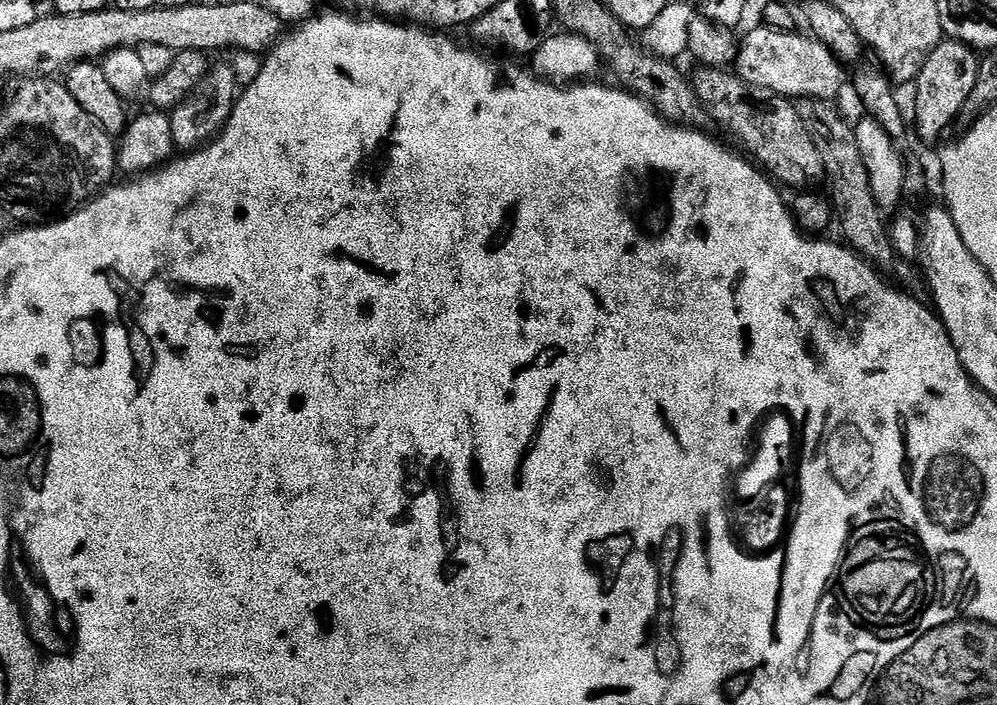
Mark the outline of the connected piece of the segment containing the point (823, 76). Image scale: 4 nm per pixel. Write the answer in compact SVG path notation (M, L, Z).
M759 26L752 28L745 34L744 40L739 41L736 49L736 62L734 71L737 76L750 82L754 86L762 86L764 92L772 92L776 96L789 98L811 98L814 100L835 101L836 95L844 88L845 65L839 57L832 53L820 40L815 40L811 35L799 36L796 30L779 32L777 28Z

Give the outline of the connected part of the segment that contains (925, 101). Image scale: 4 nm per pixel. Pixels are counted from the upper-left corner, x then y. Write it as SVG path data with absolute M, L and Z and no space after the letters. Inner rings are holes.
M945 38L926 58L922 70L916 75L916 128L926 143L932 144L959 117L970 90L978 78L980 65L977 53L960 40Z

